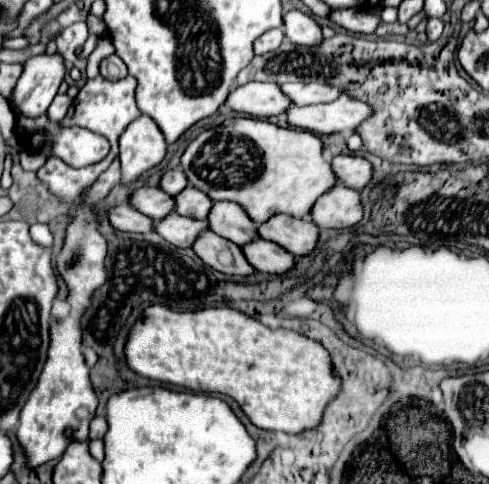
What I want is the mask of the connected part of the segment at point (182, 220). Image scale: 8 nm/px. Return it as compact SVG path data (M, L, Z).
M171 213L163 221L155 223L155 231L167 241L171 241L175 247L185 249L185 247L193 247L199 233L209 231L209 225L207 221L197 221L191 217L183 217L179 213Z

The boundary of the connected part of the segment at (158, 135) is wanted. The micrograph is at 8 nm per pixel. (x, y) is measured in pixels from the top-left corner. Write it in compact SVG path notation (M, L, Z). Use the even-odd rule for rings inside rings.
M141 115L133 121L119 139L121 159L121 185L135 183L143 173L159 165L167 155L167 143L159 125L151 117Z

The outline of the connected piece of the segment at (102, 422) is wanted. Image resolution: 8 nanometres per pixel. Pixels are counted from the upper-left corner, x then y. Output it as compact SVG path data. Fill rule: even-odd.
M95 417L93 421L91 421L91 433L89 433L89 437L91 439L103 439L105 437L105 433L107 433L107 419L105 417Z

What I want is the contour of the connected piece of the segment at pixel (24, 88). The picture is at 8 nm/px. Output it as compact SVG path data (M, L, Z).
M37 55L23 65L23 73L11 93L11 107L23 117L37 119L51 105L65 75L59 55Z

